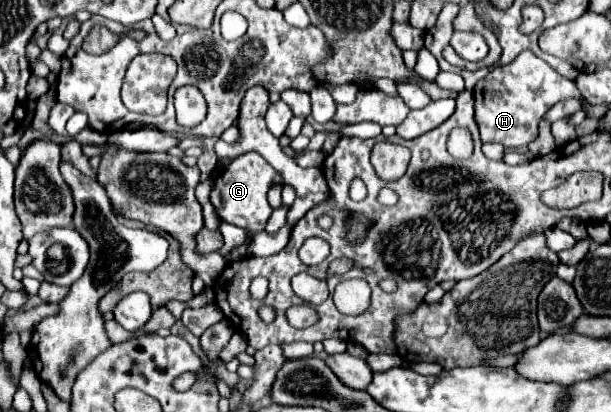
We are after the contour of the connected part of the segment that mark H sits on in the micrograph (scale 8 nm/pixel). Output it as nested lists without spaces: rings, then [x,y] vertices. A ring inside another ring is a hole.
[[[522,52],[514,62],[494,68],[474,88],[476,100],[476,122],[480,128],[482,142],[500,142],[506,148],[528,146],[538,136],[538,124],[542,116],[560,100],[576,98],[584,100],[572,80],[558,76],[544,60],[532,52]]]

